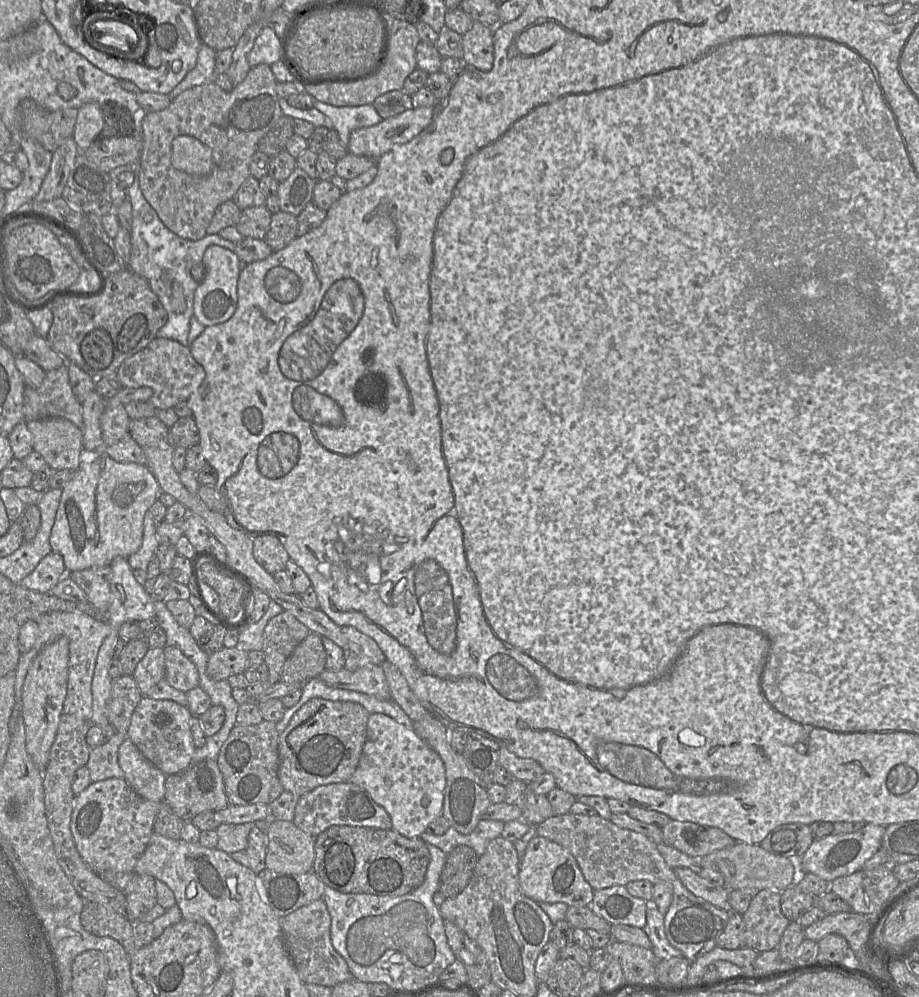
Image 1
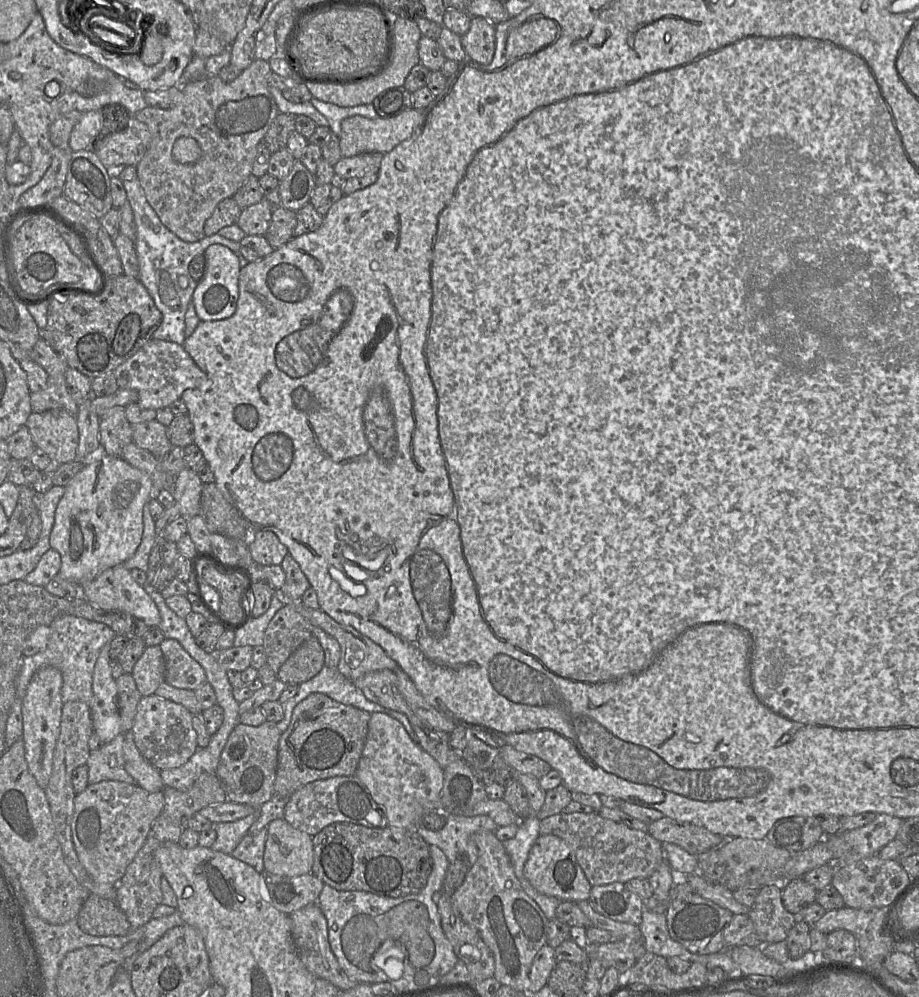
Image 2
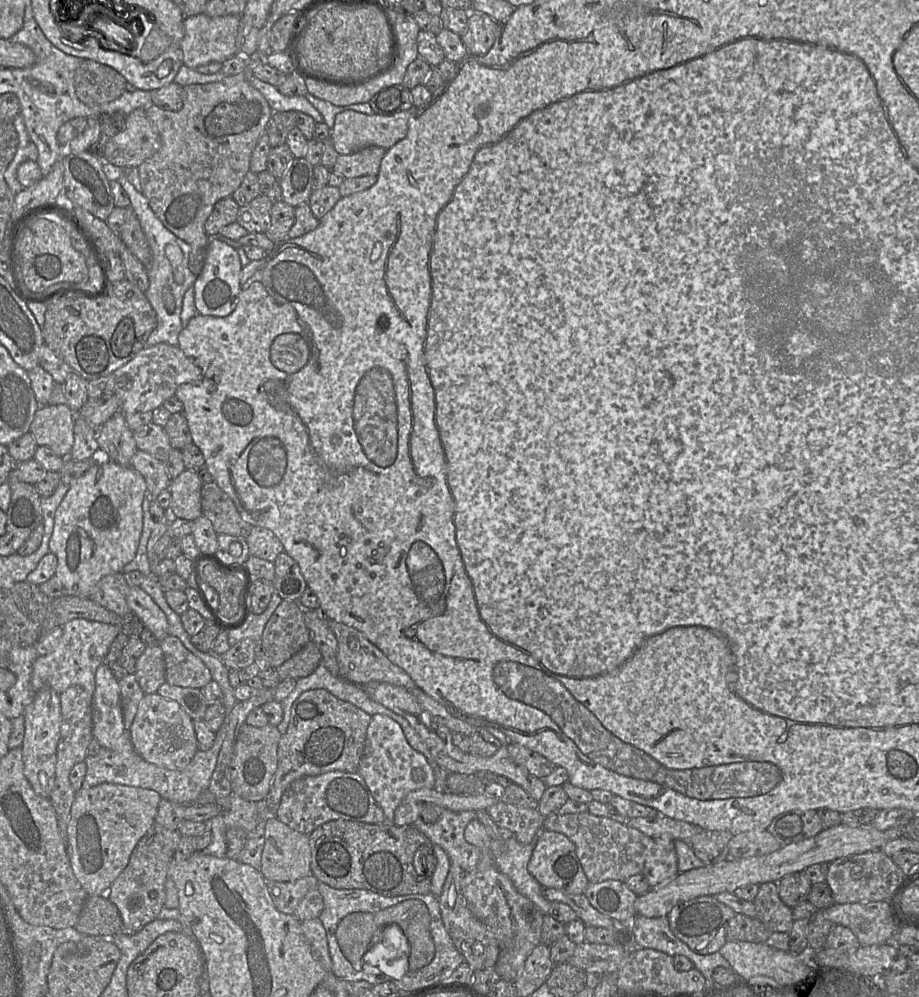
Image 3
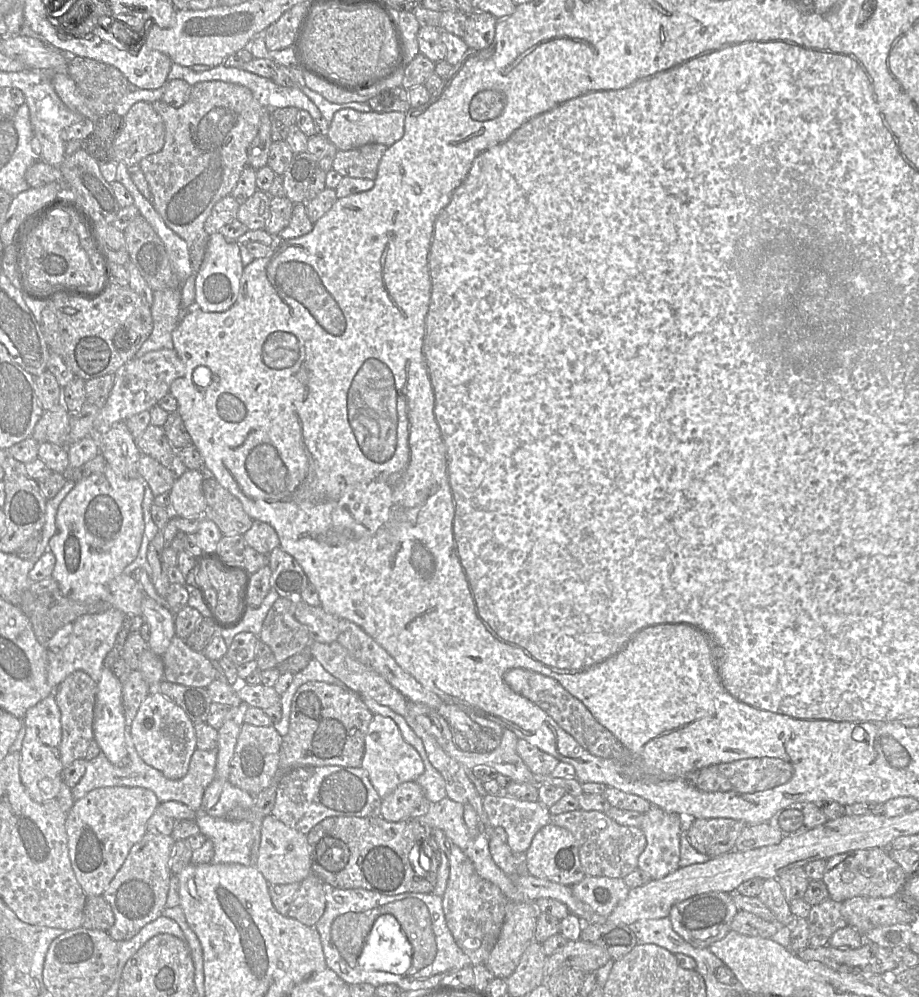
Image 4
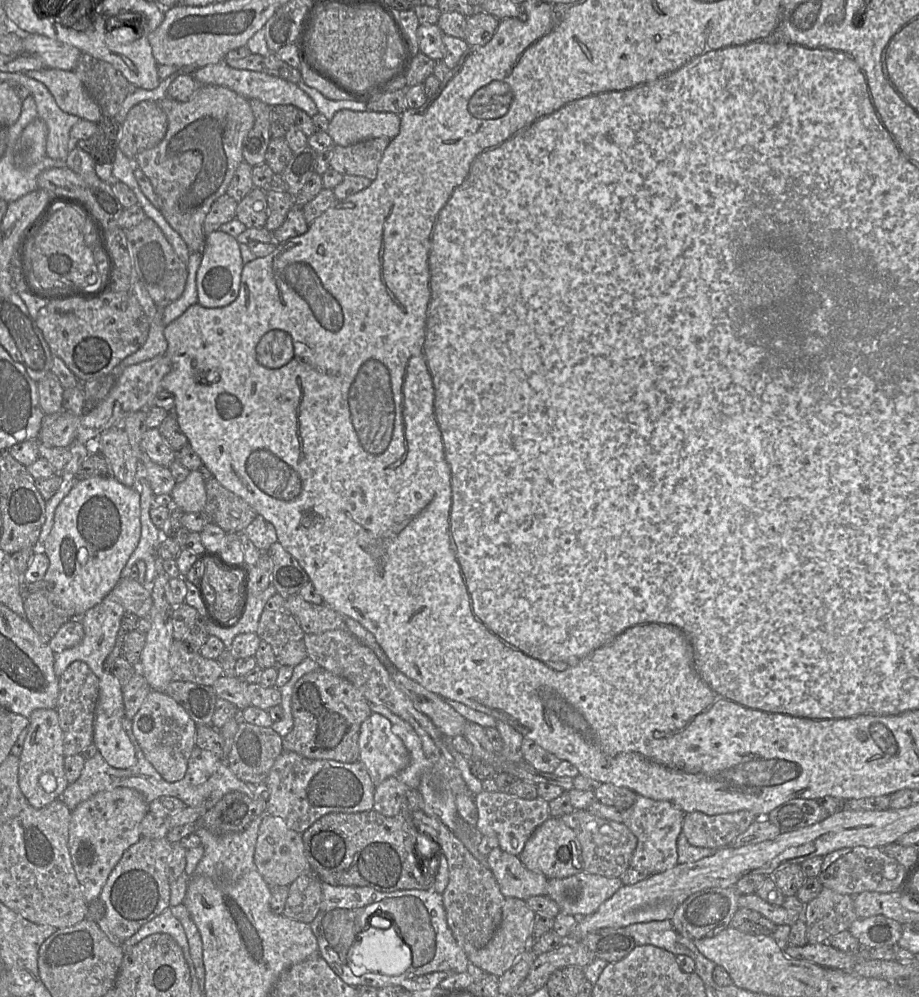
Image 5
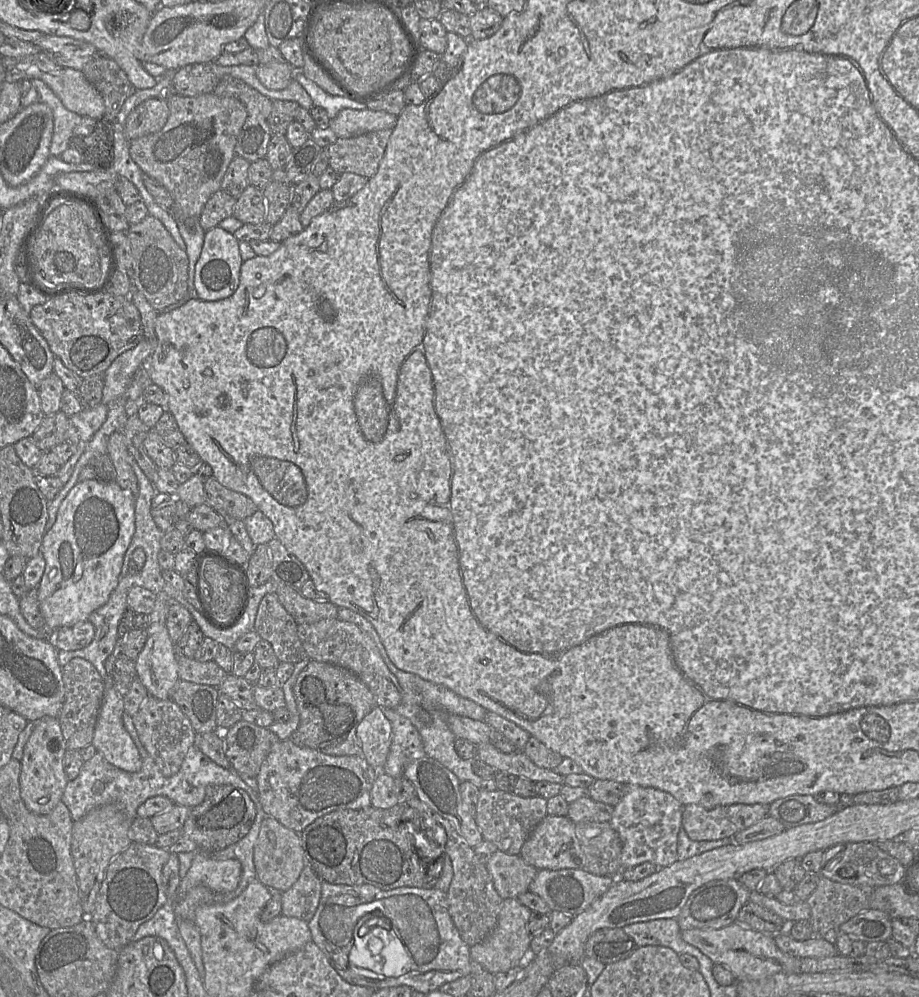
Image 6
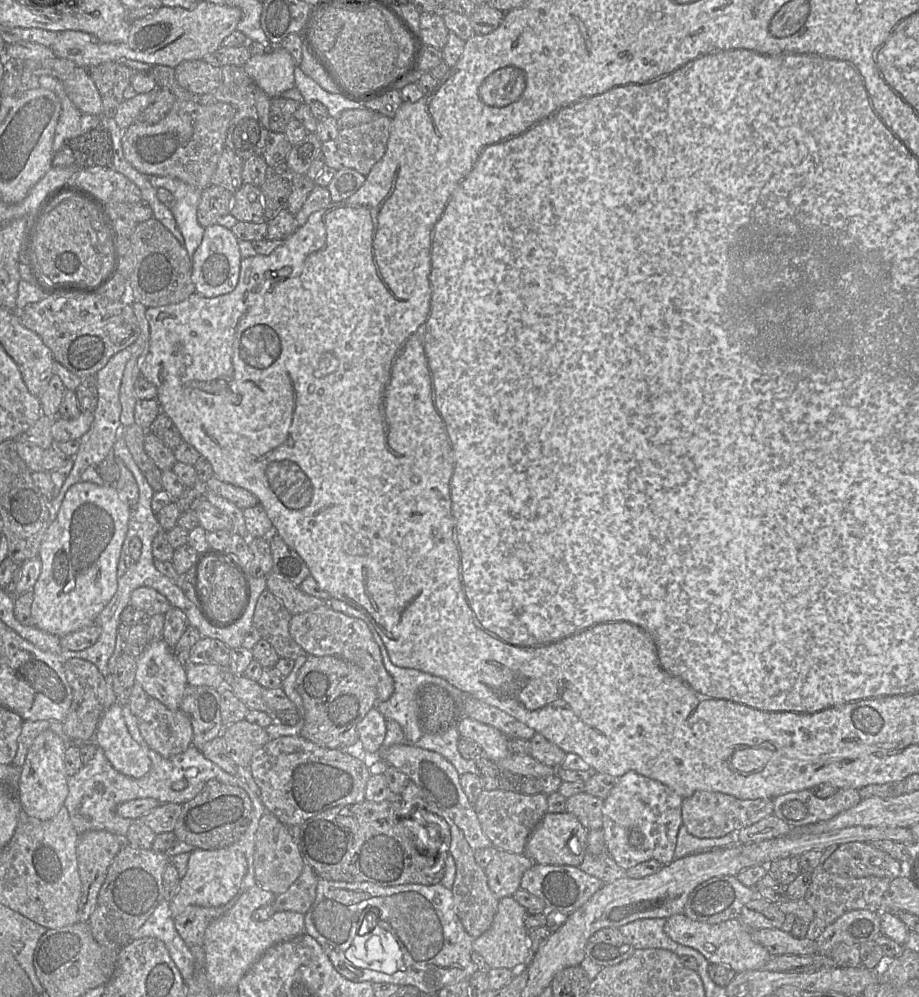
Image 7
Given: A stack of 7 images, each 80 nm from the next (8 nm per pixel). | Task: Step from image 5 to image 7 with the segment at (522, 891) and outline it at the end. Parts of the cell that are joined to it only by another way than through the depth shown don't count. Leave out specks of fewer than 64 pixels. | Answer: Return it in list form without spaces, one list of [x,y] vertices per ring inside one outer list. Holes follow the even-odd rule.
[[[495,850],[495,855],[484,869],[490,889],[498,899],[512,896],[519,888],[523,874],[533,864],[523,854]]]

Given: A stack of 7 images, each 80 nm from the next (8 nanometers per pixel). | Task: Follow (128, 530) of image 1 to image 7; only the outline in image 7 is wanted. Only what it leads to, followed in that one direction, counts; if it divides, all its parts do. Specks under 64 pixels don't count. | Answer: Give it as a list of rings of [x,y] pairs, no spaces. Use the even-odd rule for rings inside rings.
[[[82,482],[73,484],[65,494],[56,519],[50,523],[41,541],[38,557],[41,560],[41,573],[33,587],[33,602],[31,614],[35,620],[35,627],[58,637],[63,637],[69,633],[80,630],[83,627],[95,624],[100,612],[115,595],[118,588],[117,568],[121,549],[128,531],[128,524],[131,517],[131,510],[128,504],[119,495],[115,486],[100,486],[92,482]]]

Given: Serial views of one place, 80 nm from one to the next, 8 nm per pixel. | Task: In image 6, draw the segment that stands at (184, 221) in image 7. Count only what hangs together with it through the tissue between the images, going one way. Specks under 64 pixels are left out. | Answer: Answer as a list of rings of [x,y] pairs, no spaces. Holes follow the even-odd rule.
[[[197,221],[197,226],[195,228],[187,228],[183,222],[178,222],[179,232],[186,244],[186,253],[189,259],[188,265],[188,287],[189,294],[181,299],[180,301],[170,305],[167,309],[163,311],[169,311],[176,309],[186,303],[188,300],[196,297],[196,290],[194,285],[195,267],[196,263],[201,254],[205,232],[200,225],[200,221]]]

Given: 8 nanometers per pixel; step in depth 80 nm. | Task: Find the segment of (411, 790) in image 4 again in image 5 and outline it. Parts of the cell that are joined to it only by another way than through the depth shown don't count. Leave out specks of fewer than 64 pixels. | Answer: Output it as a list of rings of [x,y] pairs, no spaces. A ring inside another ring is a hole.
[[[396,776],[385,779],[375,787],[373,809],[387,817],[394,817],[404,809],[404,796],[408,787]]]

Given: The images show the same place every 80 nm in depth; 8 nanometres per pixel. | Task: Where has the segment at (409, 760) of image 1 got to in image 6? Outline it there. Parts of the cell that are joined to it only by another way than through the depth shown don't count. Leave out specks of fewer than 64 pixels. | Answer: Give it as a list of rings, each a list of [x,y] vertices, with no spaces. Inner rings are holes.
[[[374,706],[361,720],[356,735],[361,746],[361,756],[375,772],[381,773],[390,751],[392,729],[380,707]]]

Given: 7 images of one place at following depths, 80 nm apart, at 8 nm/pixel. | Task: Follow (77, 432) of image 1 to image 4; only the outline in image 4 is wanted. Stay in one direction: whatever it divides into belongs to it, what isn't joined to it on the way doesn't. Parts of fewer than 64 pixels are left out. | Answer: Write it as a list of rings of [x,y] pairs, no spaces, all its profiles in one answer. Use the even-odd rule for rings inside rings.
[[[63,406],[44,411],[34,427],[32,437],[41,442],[59,446],[69,445],[70,413]]]

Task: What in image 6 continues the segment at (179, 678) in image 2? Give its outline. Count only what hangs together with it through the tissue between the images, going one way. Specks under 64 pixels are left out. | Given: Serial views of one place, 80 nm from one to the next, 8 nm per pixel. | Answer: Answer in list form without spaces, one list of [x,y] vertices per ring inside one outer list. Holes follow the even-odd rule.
[[[177,655],[178,675],[181,680],[218,687],[227,673],[214,661],[199,662]]]

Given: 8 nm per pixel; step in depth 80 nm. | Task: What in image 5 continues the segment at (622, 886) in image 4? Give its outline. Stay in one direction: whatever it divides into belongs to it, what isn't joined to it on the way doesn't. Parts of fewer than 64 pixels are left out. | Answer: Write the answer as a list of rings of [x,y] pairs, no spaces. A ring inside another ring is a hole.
[[[581,871],[566,878],[548,879],[547,896],[553,899],[560,911],[575,917],[584,917],[596,912],[623,885],[619,877],[605,877]]]

